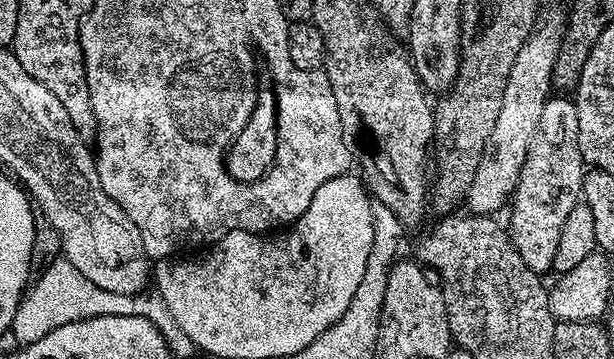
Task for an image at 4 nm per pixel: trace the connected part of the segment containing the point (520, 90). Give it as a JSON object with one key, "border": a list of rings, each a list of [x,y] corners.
{"border":[[[550,19],[544,23],[531,31],[520,53],[516,53],[516,61],[508,77],[501,84],[500,113],[496,116],[496,125],[492,125],[492,133],[488,133],[480,163],[476,165],[476,175],[472,177],[464,196],[464,203],[470,206],[467,208],[475,215],[493,216],[498,213],[494,211],[507,206],[518,183],[520,169],[528,157],[528,141],[532,141],[540,113],[544,113],[546,100],[551,98],[554,65],[558,60],[563,32],[561,21]]]}

